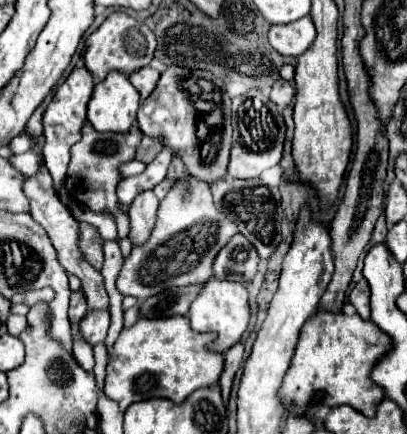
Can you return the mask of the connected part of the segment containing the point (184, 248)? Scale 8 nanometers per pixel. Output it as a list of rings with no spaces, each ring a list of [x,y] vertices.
[[[189,178],[191,198],[183,200],[181,190],[185,184],[175,184],[169,194],[159,202],[157,222],[151,238],[145,246],[133,246],[131,256],[123,262],[117,278],[117,290],[123,296],[135,296],[145,300],[165,288],[203,284],[213,276],[213,258],[221,252],[221,246],[237,234],[237,224],[223,216],[211,198],[211,190],[205,182]]]

